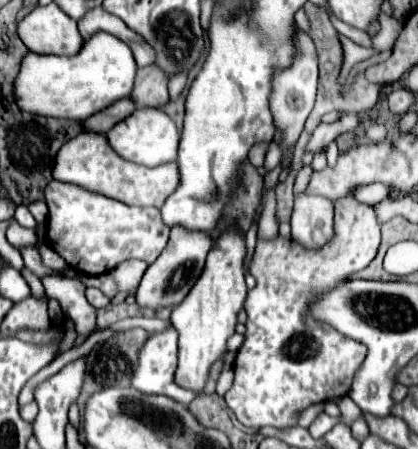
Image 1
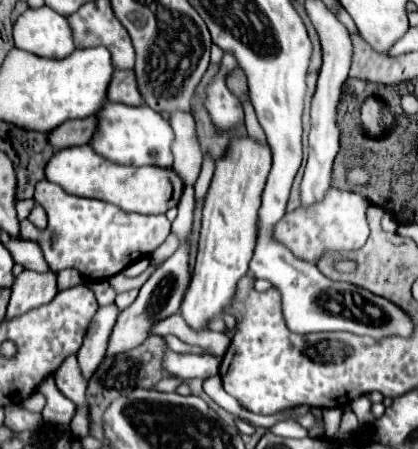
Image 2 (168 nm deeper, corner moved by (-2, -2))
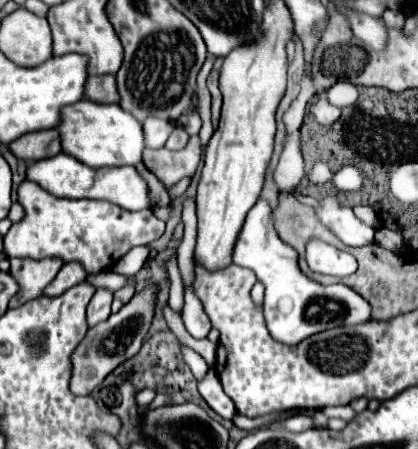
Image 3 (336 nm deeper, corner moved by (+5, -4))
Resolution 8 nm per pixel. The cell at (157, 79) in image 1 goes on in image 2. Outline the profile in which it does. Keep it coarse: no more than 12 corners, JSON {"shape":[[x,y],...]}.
{"shape":[[115,70],[107,100],[141,106],[133,70]]}

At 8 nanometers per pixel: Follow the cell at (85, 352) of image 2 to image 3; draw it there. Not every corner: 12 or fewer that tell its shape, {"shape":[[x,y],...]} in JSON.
{"shape":[[98,288],[88,304],[88,328],[110,316],[112,292]]}

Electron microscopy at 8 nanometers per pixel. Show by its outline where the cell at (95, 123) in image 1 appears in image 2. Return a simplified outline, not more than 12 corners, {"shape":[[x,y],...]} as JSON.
{"shape":[[97,118],[67,120],[49,134],[55,150],[83,146]]}

